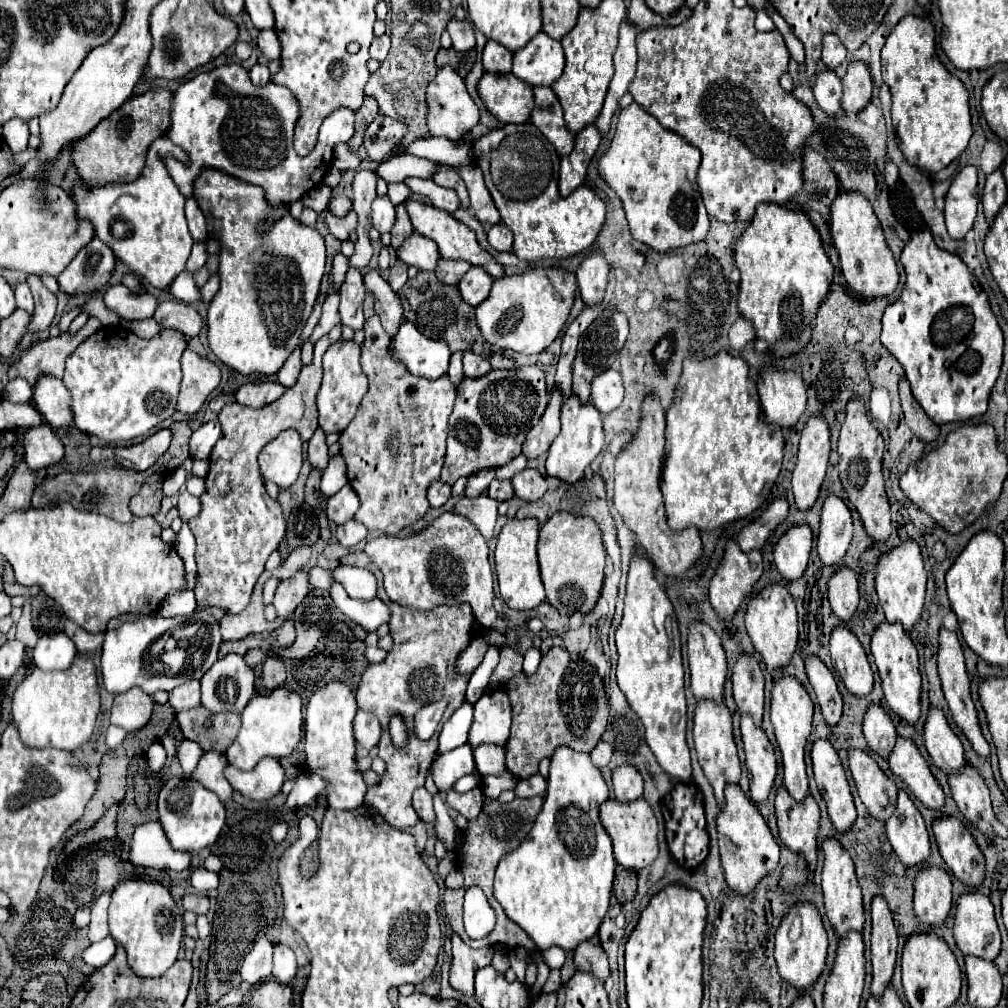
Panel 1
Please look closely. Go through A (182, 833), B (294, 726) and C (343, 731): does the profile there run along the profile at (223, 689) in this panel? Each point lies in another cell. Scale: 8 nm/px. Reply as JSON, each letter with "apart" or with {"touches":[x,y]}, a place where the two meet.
{"A":"apart","B":{"touches":[248,702]},"C":"apart"}

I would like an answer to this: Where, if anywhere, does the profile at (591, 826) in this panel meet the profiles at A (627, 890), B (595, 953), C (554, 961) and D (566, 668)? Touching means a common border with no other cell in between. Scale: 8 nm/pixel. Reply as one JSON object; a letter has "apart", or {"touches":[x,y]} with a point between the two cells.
{"A":{"touches":[613,879]},"B":{"touches":[582,942]},"C":{"touches":[559,948]},"D":{"touches":[569,747]}}

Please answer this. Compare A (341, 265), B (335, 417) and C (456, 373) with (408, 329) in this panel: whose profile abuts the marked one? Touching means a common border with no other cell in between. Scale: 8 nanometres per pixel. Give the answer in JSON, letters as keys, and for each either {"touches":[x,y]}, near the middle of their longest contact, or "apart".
{"A":"apart","B":"apart","C":{"touches":[448,363]}}

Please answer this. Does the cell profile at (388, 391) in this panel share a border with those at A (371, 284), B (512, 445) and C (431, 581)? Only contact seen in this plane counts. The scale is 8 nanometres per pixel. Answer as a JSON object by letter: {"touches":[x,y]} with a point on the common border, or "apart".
{"A":{"touches":[382,325]},"B":{"touches":[447,432]},"C":{"touches":[385,534]}}

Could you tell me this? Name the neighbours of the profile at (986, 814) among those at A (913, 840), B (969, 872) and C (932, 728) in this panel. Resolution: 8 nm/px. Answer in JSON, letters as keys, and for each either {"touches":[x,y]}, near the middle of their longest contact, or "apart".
{"A":"apart","B":{"touches":[963,819]},"C":{"touches":[959,772]}}

